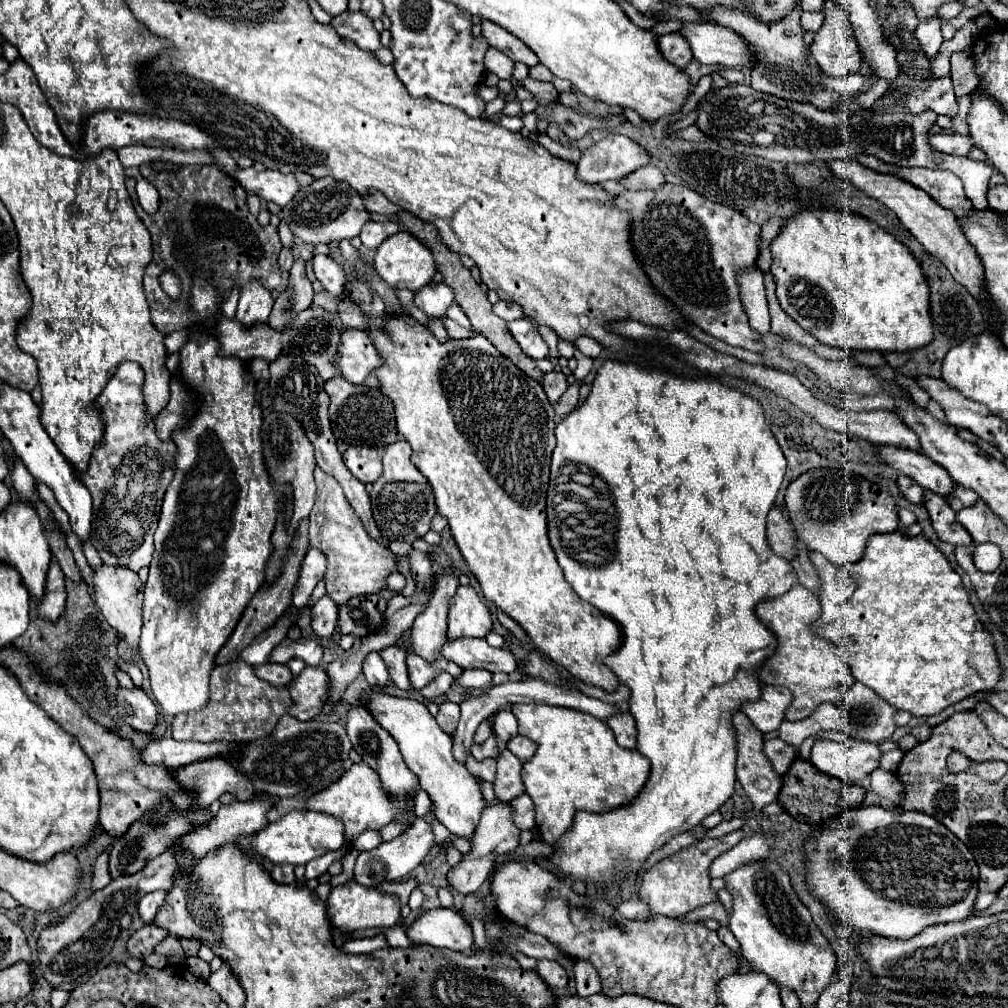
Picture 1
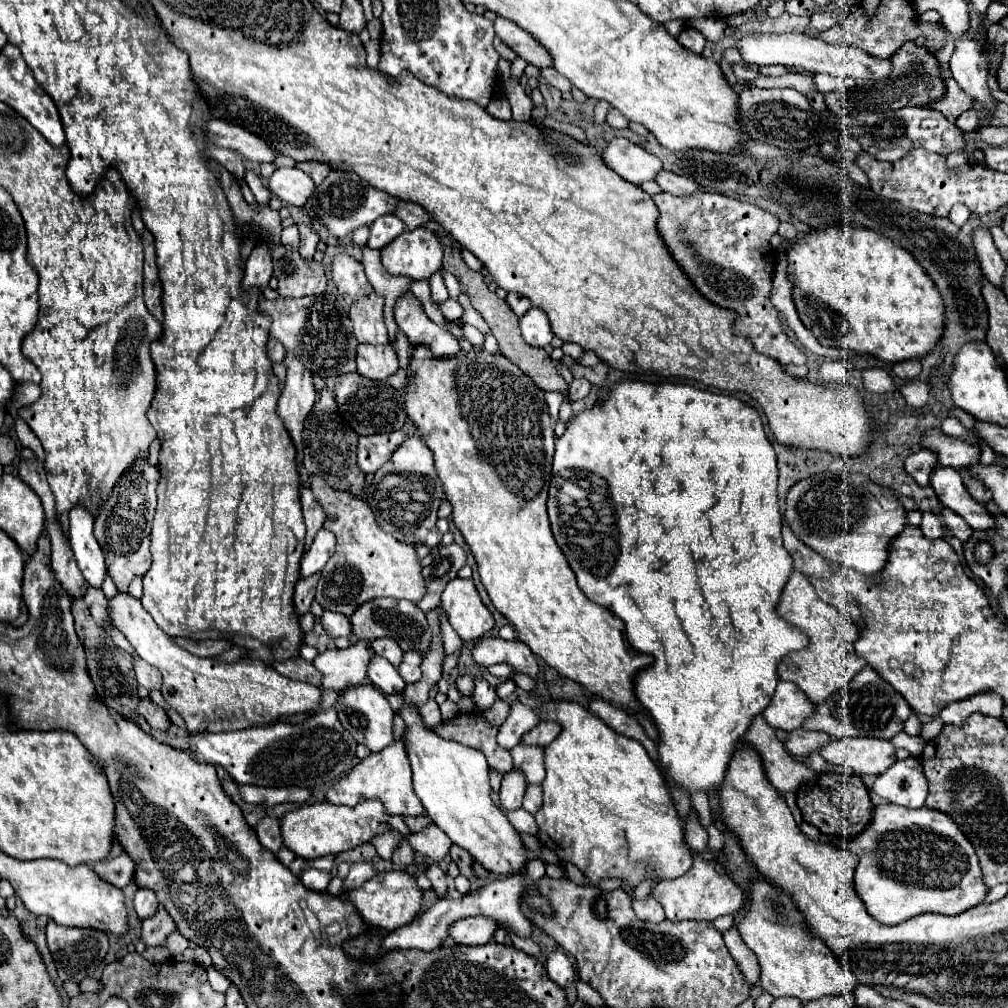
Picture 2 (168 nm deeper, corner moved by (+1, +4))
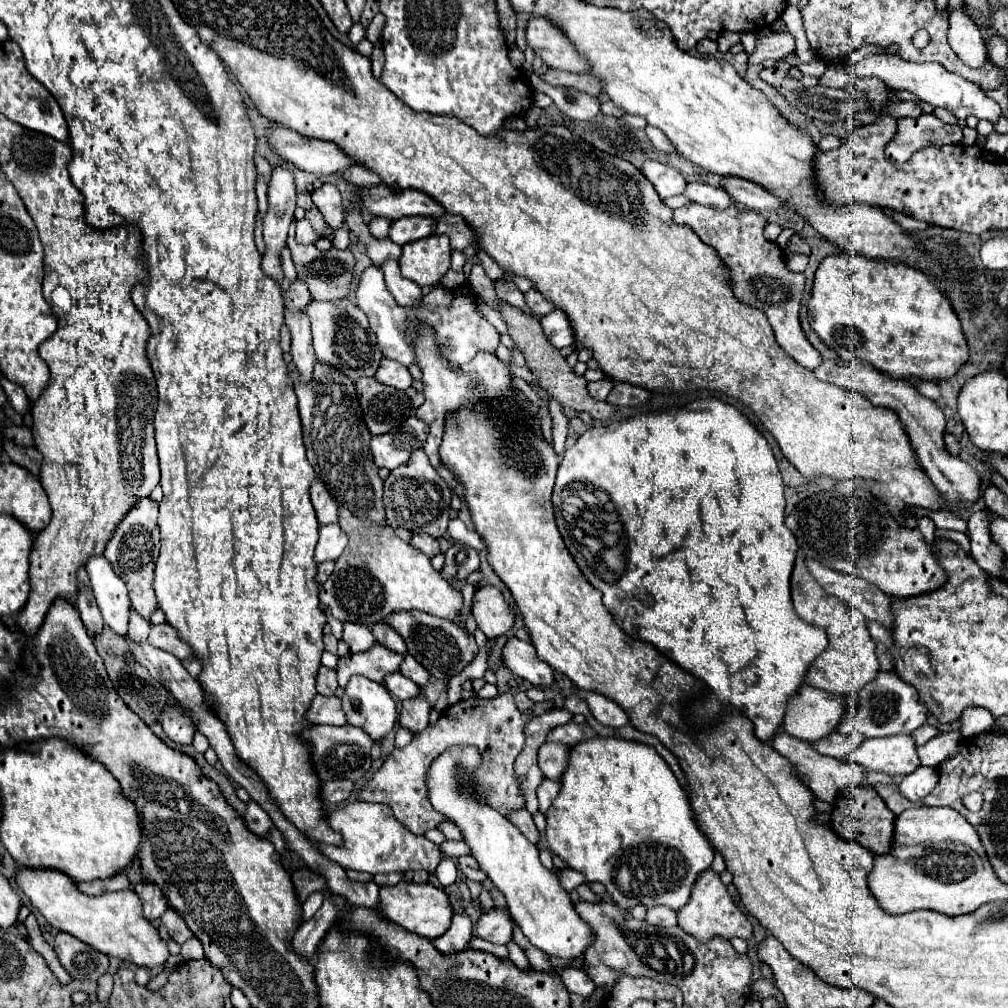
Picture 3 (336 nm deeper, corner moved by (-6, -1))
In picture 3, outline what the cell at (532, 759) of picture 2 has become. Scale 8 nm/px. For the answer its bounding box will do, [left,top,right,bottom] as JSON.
[539,741,571,779]

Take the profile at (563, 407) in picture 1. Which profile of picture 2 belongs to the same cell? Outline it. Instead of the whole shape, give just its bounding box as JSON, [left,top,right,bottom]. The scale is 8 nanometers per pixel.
[568,380,590,402]

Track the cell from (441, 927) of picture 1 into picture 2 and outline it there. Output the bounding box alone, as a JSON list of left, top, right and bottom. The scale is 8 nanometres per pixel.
[448,918,496,946]

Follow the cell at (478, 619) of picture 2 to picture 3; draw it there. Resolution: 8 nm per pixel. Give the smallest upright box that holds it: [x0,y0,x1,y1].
[473,587,515,639]

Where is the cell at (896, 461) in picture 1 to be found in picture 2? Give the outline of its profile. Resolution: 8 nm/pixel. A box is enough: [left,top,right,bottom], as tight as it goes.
[930,468,994,530]

